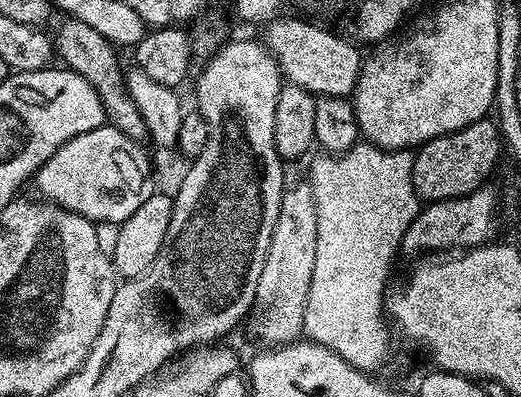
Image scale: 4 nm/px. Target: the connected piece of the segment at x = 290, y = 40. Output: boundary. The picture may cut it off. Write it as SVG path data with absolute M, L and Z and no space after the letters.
M274 19L264 27L263 44L273 53L281 77L288 85L298 86L315 96L346 98L359 80L363 54L351 43L313 22Z

